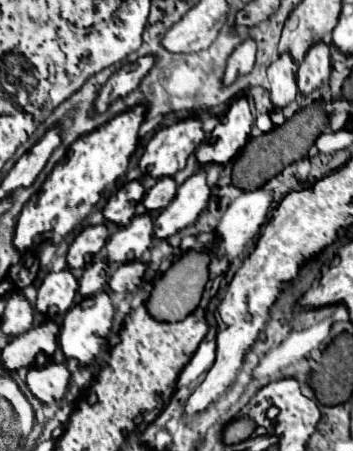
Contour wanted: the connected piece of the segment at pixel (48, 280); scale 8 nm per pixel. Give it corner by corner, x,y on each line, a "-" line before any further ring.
69,269
51,271
43,279
39,287
39,295
35,301
35,309
47,317
63,315
77,299
79,283

